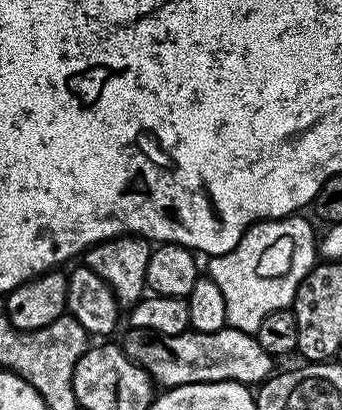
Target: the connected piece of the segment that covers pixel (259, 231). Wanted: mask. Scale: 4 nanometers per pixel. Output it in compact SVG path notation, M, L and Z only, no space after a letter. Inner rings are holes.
M303 215L281 217L278 221L256 221L243 233L243 238L229 251L220 257L210 258L205 265L206 276L210 277L217 287L221 287L221 295L225 298L225 315L227 325L242 333L254 334L257 327L265 320L269 311L292 308L297 287L305 279L305 275L317 264L317 233Z

